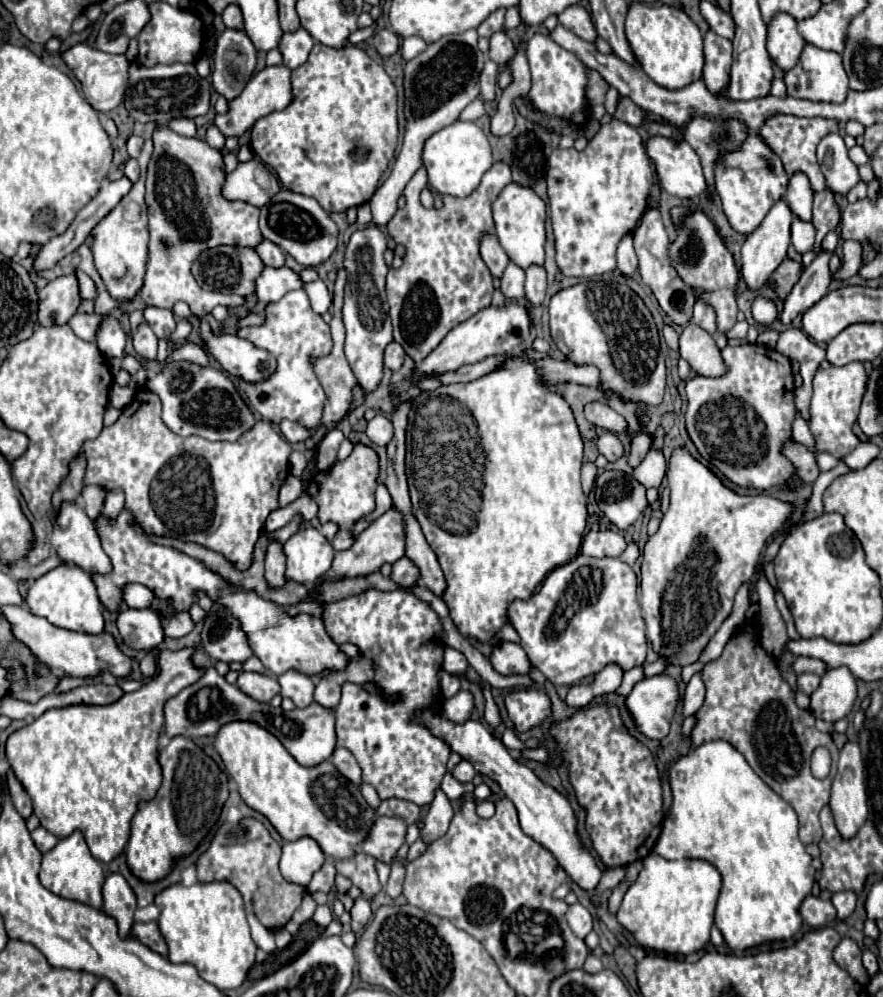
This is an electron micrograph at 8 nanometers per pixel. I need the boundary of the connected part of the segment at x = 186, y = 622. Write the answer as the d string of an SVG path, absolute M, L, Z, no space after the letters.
M177 613L175 617L161 617L161 623L167 637L183 637L195 627L189 613Z

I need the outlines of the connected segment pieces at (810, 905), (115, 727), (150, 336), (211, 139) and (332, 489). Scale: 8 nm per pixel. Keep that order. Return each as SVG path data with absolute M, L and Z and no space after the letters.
M809 895L801 905L801 917L811 927L825 927L837 919L837 911L831 901Z
M191 647L181 651L161 649L159 675L111 705L51 709L9 735L5 757L49 833L63 839L75 829L81 831L91 855L101 863L109 863L123 853L137 805L153 799L161 785L157 745L163 731L163 705L203 675L191 665L191 651Z
M143 323L137 327L137 331L133 333L133 345L135 345L135 351L141 359L157 359L157 335L153 333L153 329Z
M211 125L211 127L207 129L205 141L207 141L211 147L215 147L215 149L221 149L221 147L225 145L225 137L223 137L223 133L221 133L215 125Z
M361 443L355 445L353 453L339 463L333 463L329 471L321 471L309 481L309 495L319 505L319 521L333 521L339 531L333 537L331 545L335 551L345 551L353 545L353 537L349 533L349 527L357 523L363 515L369 515L375 511L375 487L377 487L377 475L379 475L379 459L377 453L371 447L365 447Z

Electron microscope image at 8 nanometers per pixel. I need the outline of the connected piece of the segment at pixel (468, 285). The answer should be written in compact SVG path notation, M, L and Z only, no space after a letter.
M495 163L469 197L459 199L445 195L441 209L425 209L419 203L421 187L428 186L425 167L419 167L407 183L403 191L407 205L405 209L397 209L387 223L389 237L407 247L403 265L399 269L389 269L387 273L387 301L391 305L389 317L393 321L393 337L415 363L421 363L441 343L447 331L491 305L495 287L493 277L479 255L479 241L483 235L495 231L491 205L509 183L509 165Z

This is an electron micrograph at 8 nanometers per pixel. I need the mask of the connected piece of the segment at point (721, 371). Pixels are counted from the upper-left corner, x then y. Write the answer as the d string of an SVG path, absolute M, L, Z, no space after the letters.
M689 323L679 337L679 345L679 355L691 365L697 375L717 379L727 373L721 349L717 347L715 339L701 327Z

